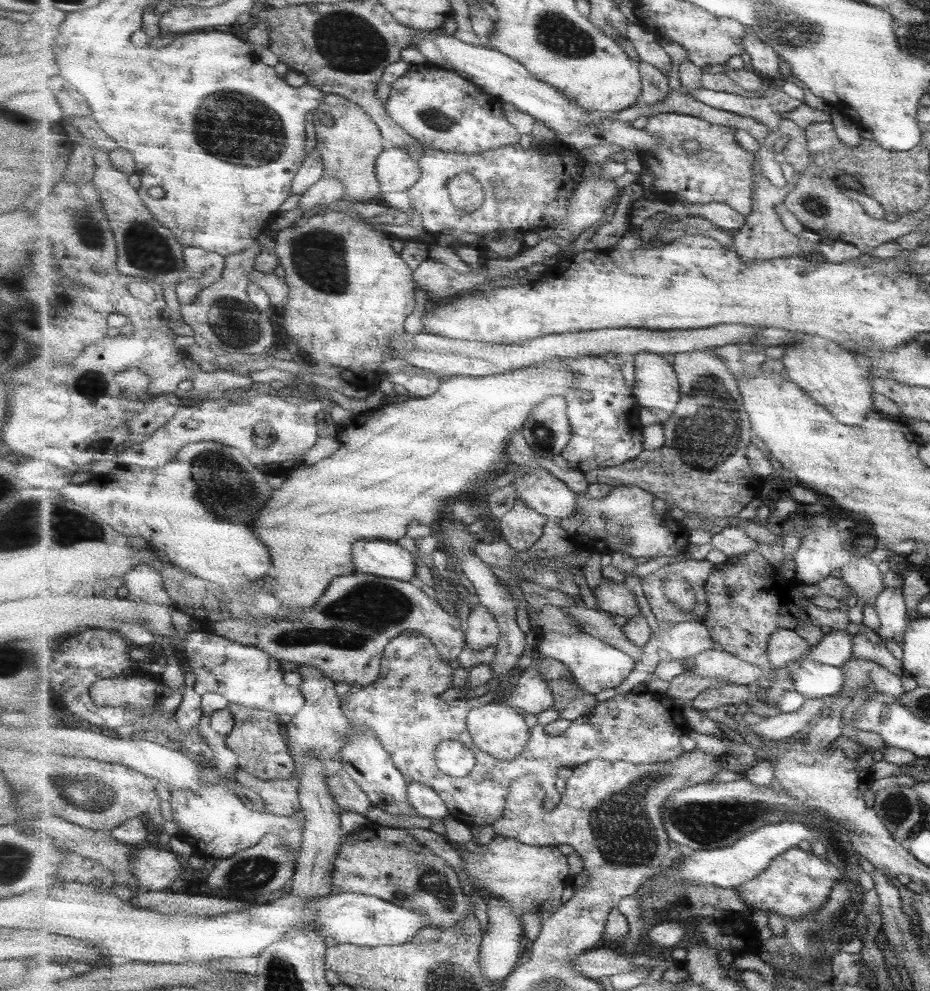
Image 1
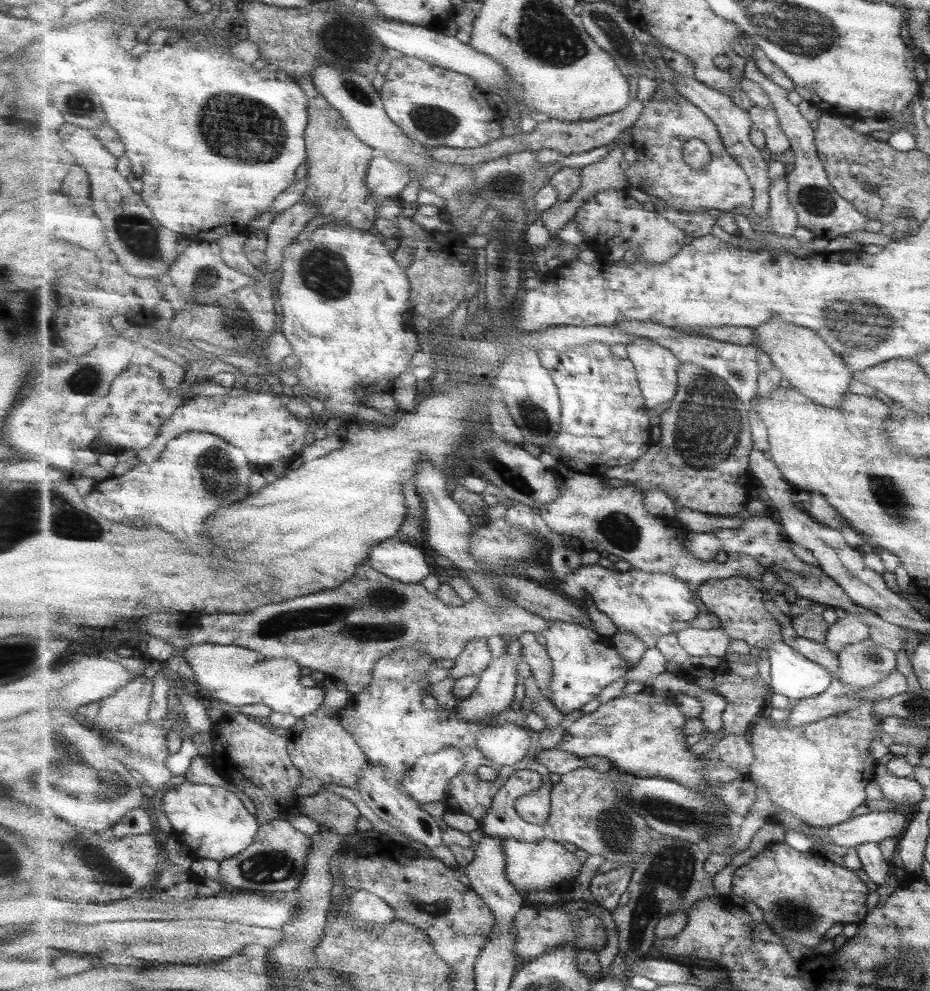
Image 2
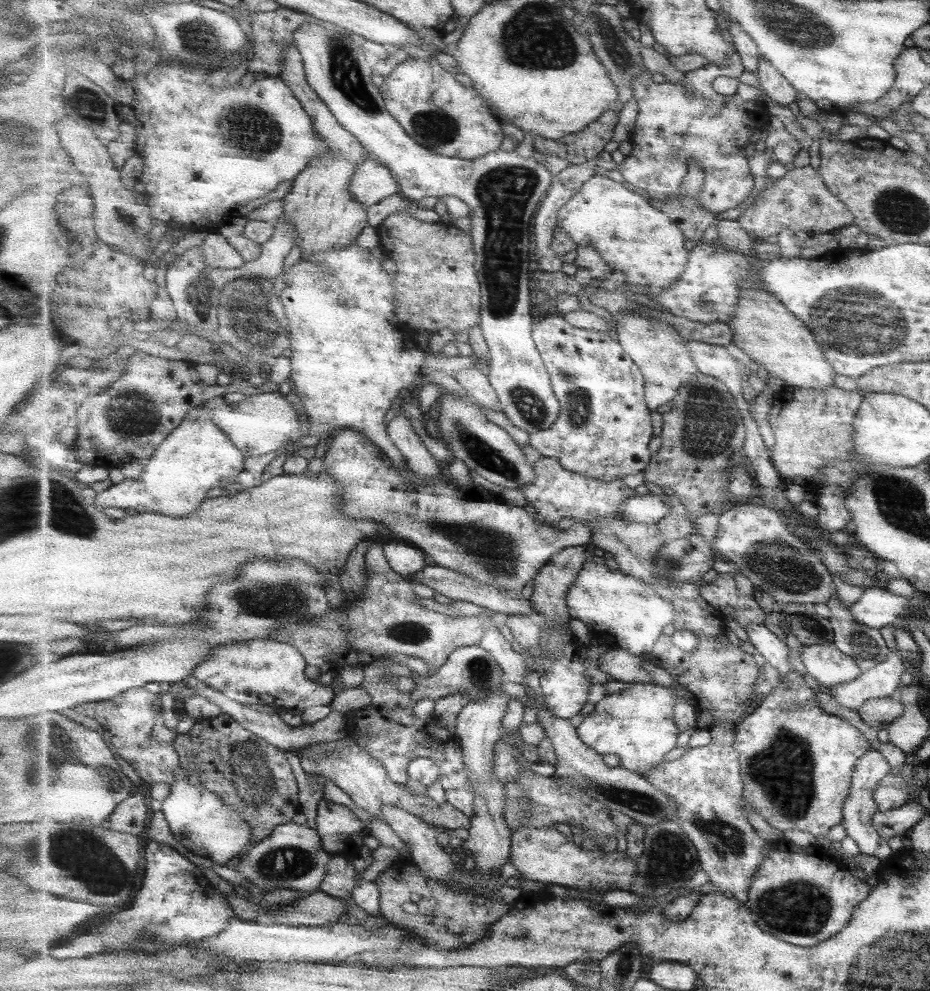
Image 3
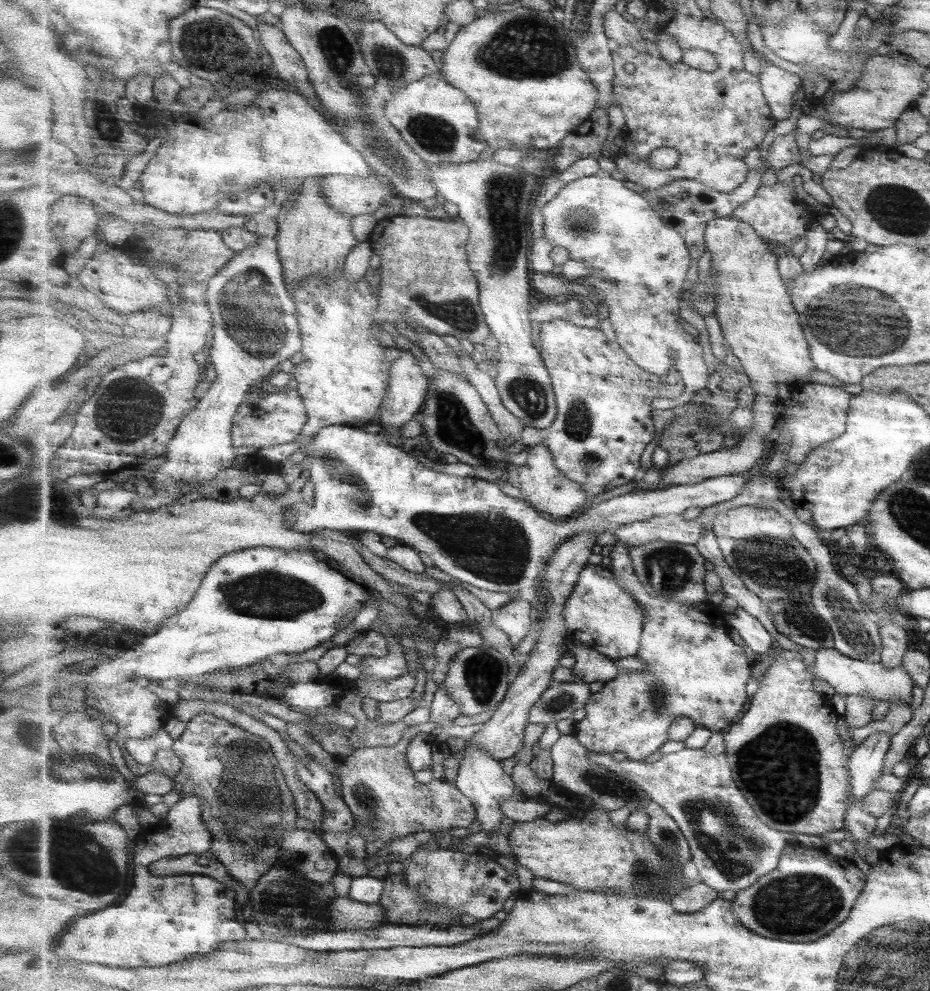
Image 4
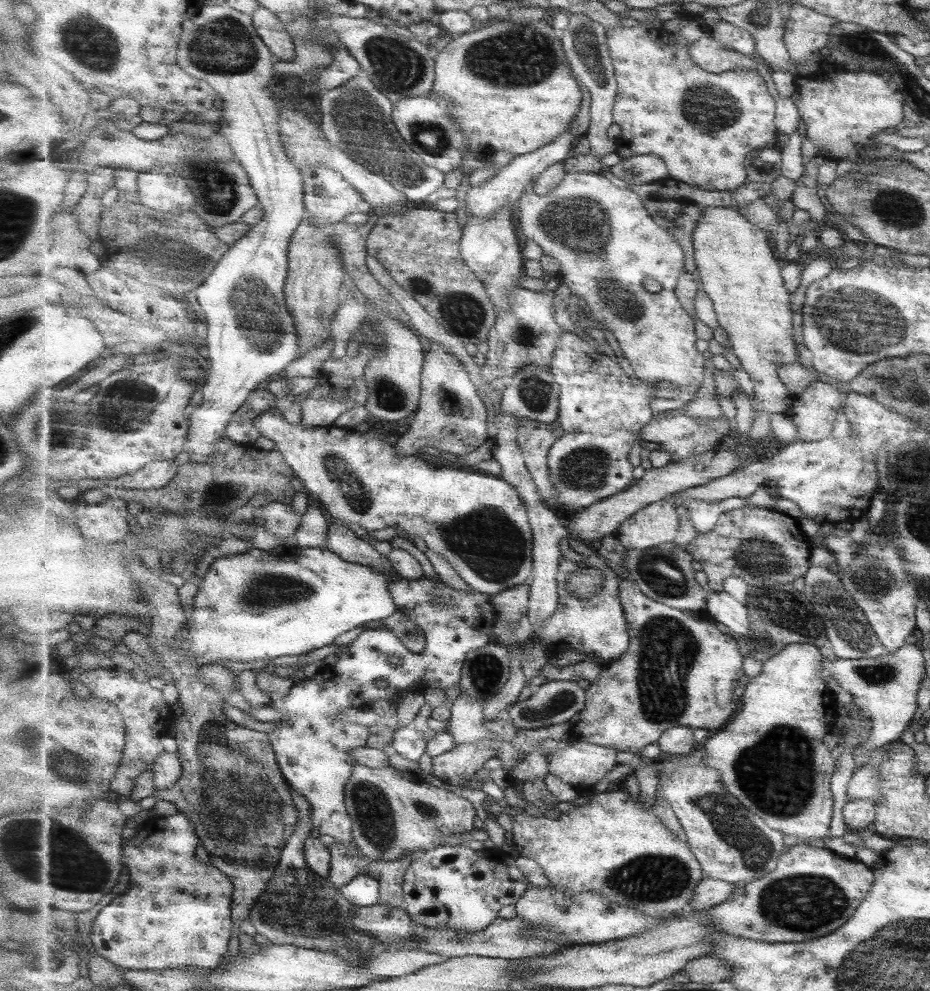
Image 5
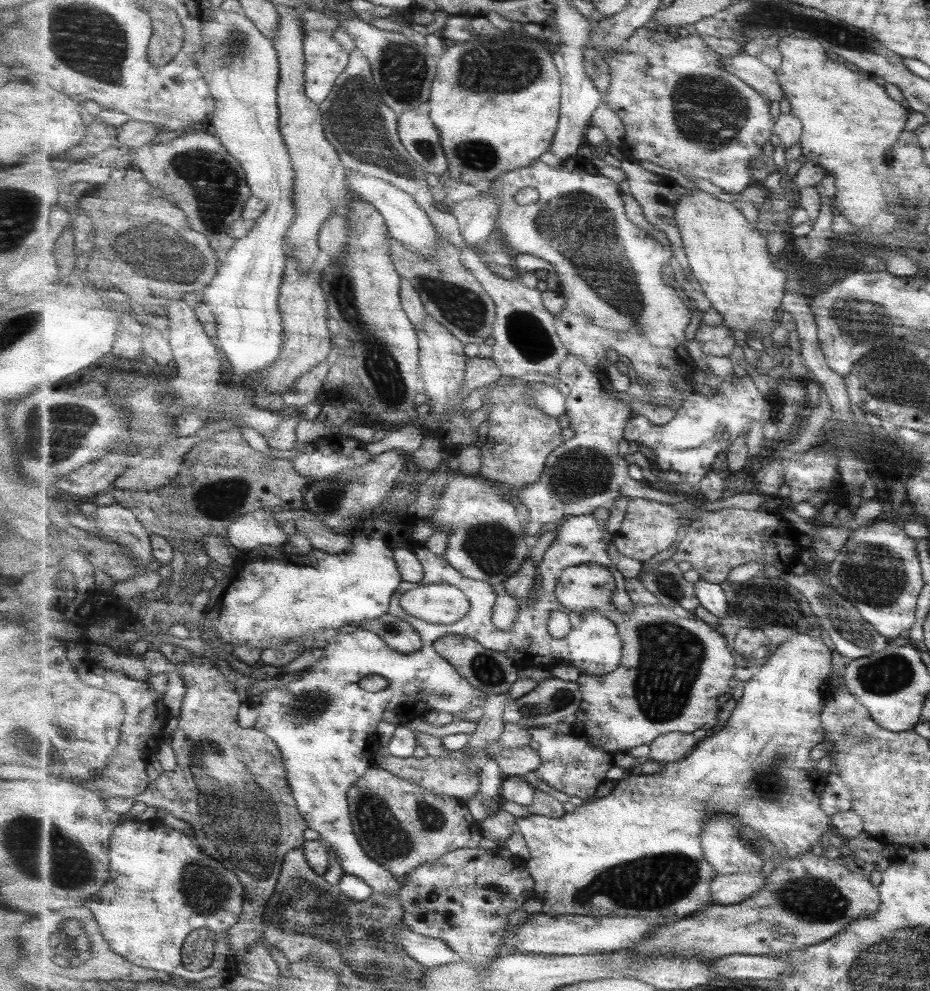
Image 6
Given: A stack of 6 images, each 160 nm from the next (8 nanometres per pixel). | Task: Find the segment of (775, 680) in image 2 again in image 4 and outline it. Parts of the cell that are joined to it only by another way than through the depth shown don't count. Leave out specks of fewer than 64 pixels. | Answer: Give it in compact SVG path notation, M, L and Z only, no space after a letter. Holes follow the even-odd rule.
M738 607L737 610L726 615L726 620L729 621L732 628L737 630L753 653L767 654L776 645L769 629L743 608Z

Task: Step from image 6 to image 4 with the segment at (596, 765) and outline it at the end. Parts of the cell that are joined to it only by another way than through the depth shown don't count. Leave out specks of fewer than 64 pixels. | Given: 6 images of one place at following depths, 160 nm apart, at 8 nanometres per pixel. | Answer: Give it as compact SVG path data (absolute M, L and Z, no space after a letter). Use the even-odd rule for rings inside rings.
M684 747L680 751L667 753L651 763L635 761L629 758L617 762L611 753L588 752L588 758L607 770L632 779L651 796L653 802L662 806L679 825L691 847L692 862L696 865L701 882L708 884L720 893L733 890L736 893L755 885L761 877L772 873L779 865L781 855L794 833L777 830L765 824L754 806L745 799L740 786L733 778L732 766L729 766L728 755L707 754L703 748Z

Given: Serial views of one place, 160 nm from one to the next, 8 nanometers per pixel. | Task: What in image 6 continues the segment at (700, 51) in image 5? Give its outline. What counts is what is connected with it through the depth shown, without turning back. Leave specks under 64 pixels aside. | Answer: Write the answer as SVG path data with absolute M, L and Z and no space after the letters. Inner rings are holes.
M743 52L733 57L727 56L723 61L723 66L727 72L743 79L745 83L757 89L759 94L765 95L771 102L780 103L785 98L776 72L764 64L759 57L749 56Z

